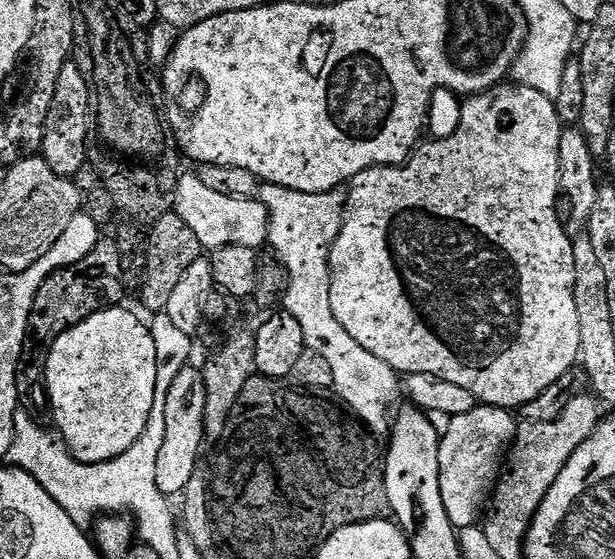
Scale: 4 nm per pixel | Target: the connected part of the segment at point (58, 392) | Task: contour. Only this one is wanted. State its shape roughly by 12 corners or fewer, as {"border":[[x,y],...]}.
{"border":[[126,307],[45,354],[48,405],[75,462],[108,463],[150,426],[149,324]]}

